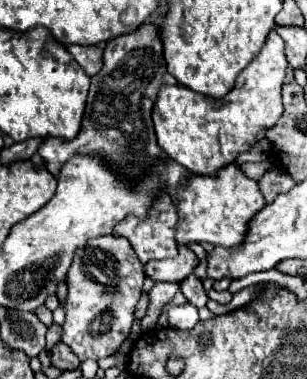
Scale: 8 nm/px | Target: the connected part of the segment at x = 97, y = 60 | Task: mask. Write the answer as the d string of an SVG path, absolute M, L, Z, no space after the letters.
M73 44L67 50L89 76L95 76L101 70L101 66L103 66L103 48L101 46L75 46Z

